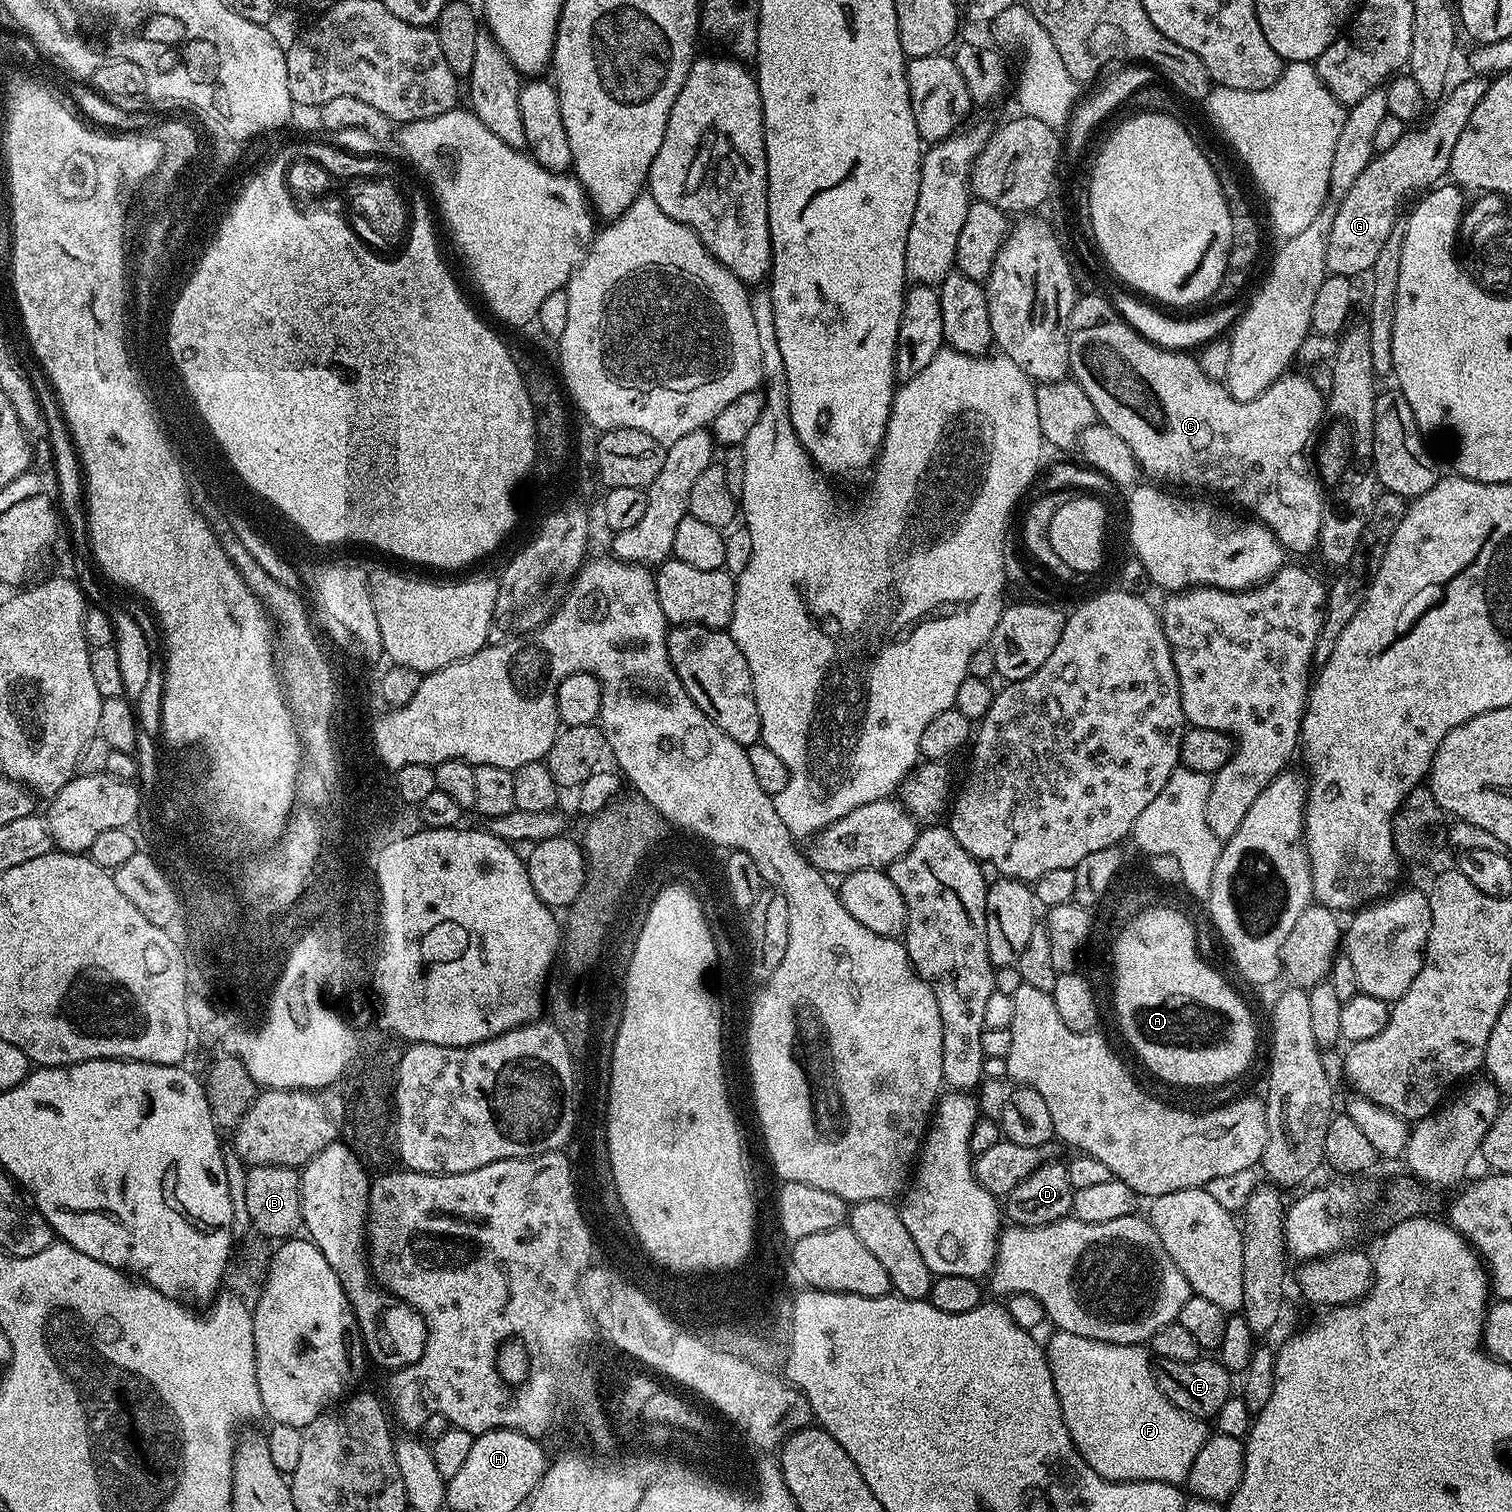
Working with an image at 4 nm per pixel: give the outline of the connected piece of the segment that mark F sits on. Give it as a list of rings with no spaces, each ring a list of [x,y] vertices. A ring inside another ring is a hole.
[[[1061,1330],[1053,1333],[1048,1344],[1046,1340],[1048,1368],[1052,1371],[1052,1380],[1056,1383],[1066,1430],[1080,1457],[1103,1480],[1183,1485],[1200,1448],[1208,1440],[1210,1429],[1204,1425],[1207,1423],[1201,1417],[1192,1416],[1186,1410],[1174,1406],[1174,1402],[1170,1402],[1170,1398],[1162,1394],[1156,1381],[1149,1349],[1139,1344],[1098,1342],[1094,1338],[1084,1338],[1082,1334]]]

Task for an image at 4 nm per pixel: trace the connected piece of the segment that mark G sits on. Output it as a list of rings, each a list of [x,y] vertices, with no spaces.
[[[1472,74],[1469,77],[1456,89],[1453,87],[1433,107],[1437,108],[1424,128],[1418,132],[1405,131],[1404,136],[1390,146],[1390,150],[1373,155],[1366,170],[1358,174],[1358,182],[1354,182],[1354,186],[1350,186],[1348,193],[1339,201],[1334,226],[1330,226],[1324,259],[1324,267],[1331,275],[1356,278],[1359,272],[1371,273],[1386,238],[1390,238],[1392,228],[1398,223],[1396,211],[1404,195],[1408,191],[1419,193],[1431,189],[1441,179],[1439,176],[1448,172],[1454,146],[1462,130],[1466,130],[1466,122],[1470,122],[1474,106],[1482,102],[1489,85],[1483,75]]]

